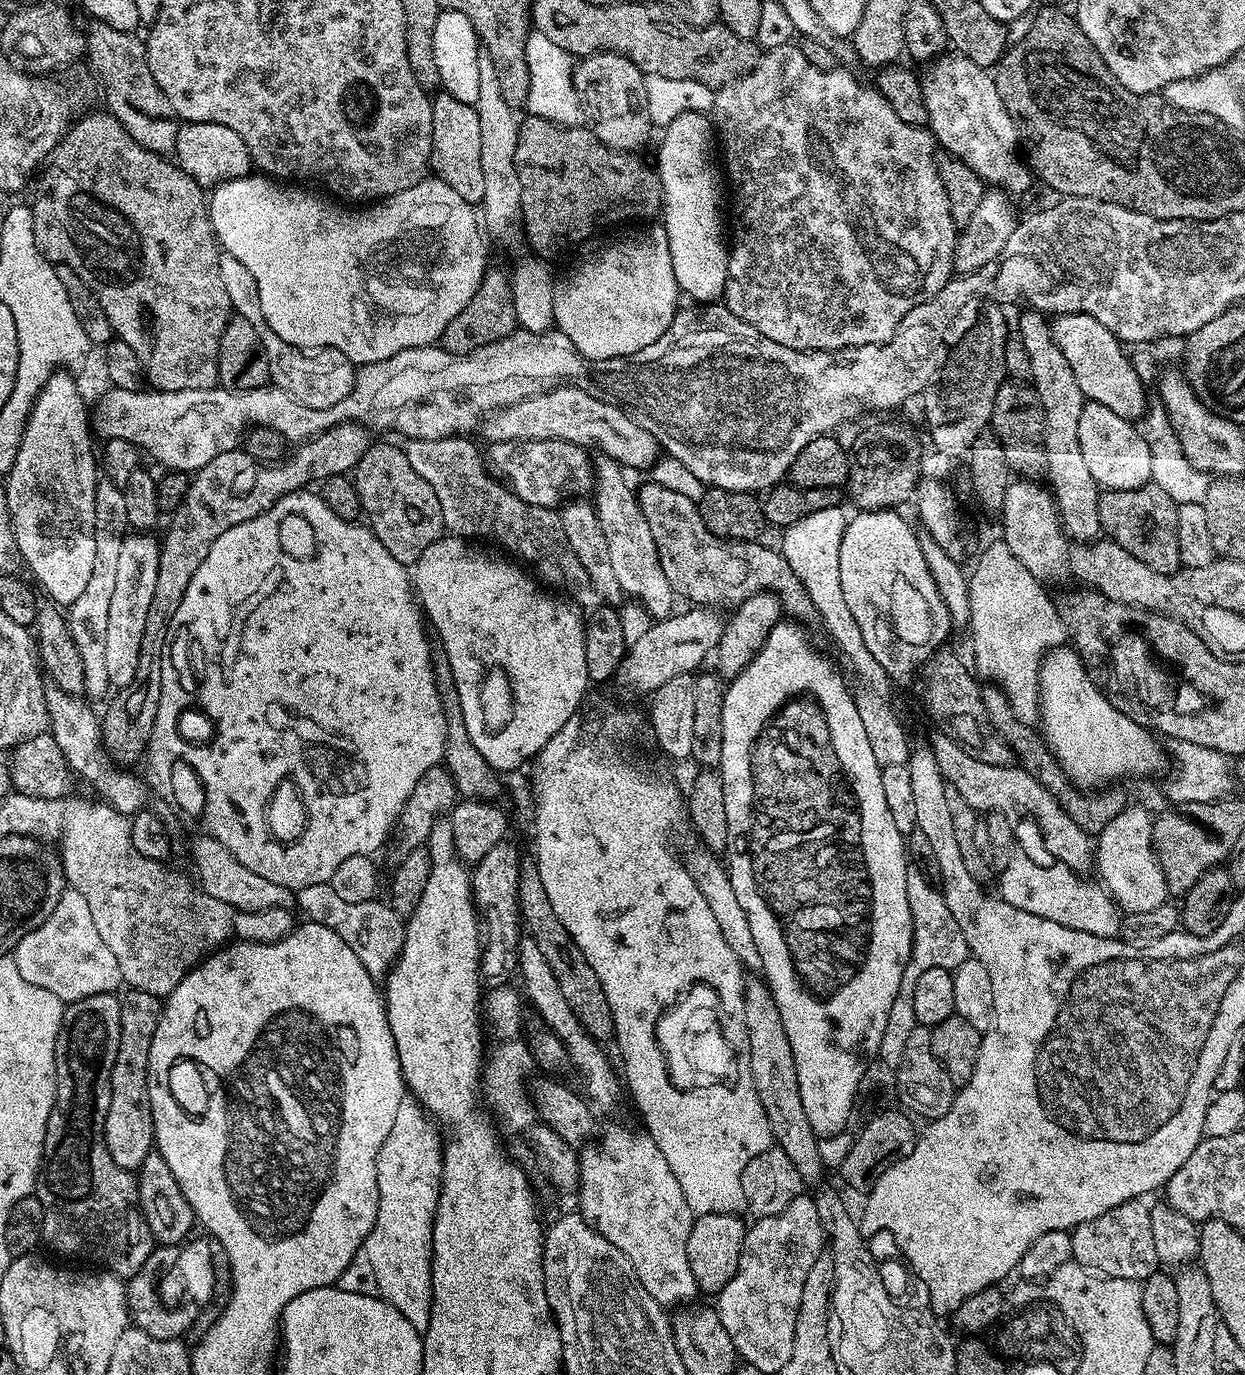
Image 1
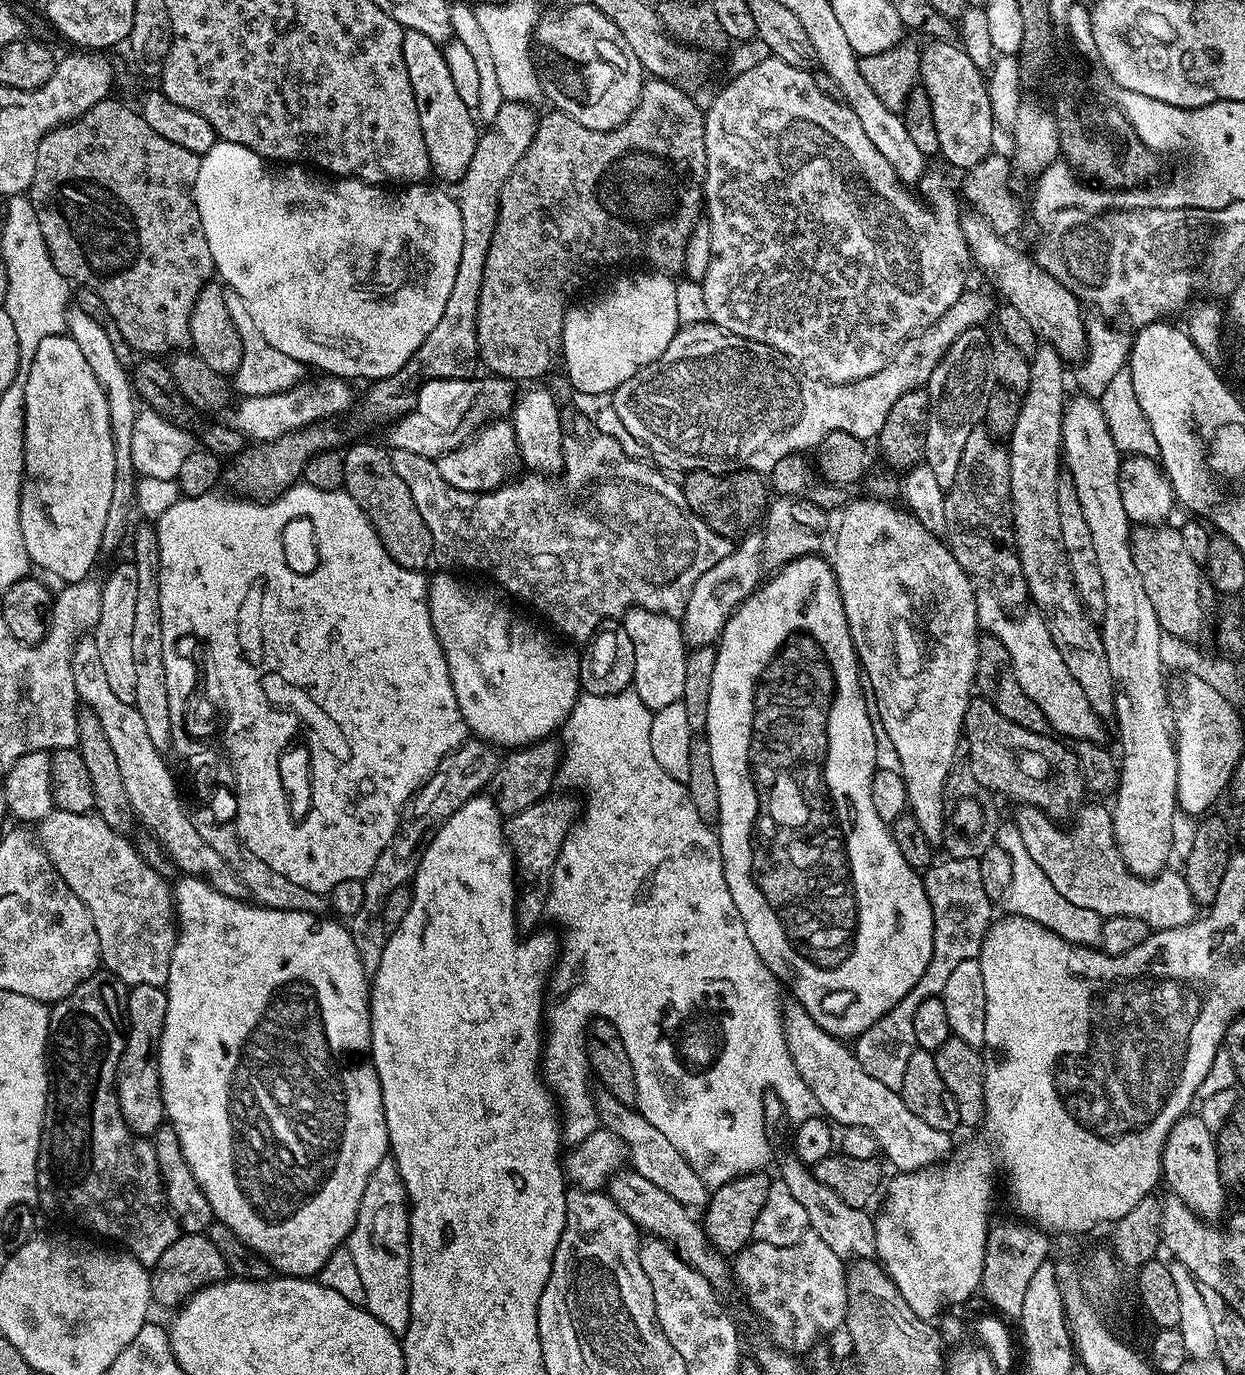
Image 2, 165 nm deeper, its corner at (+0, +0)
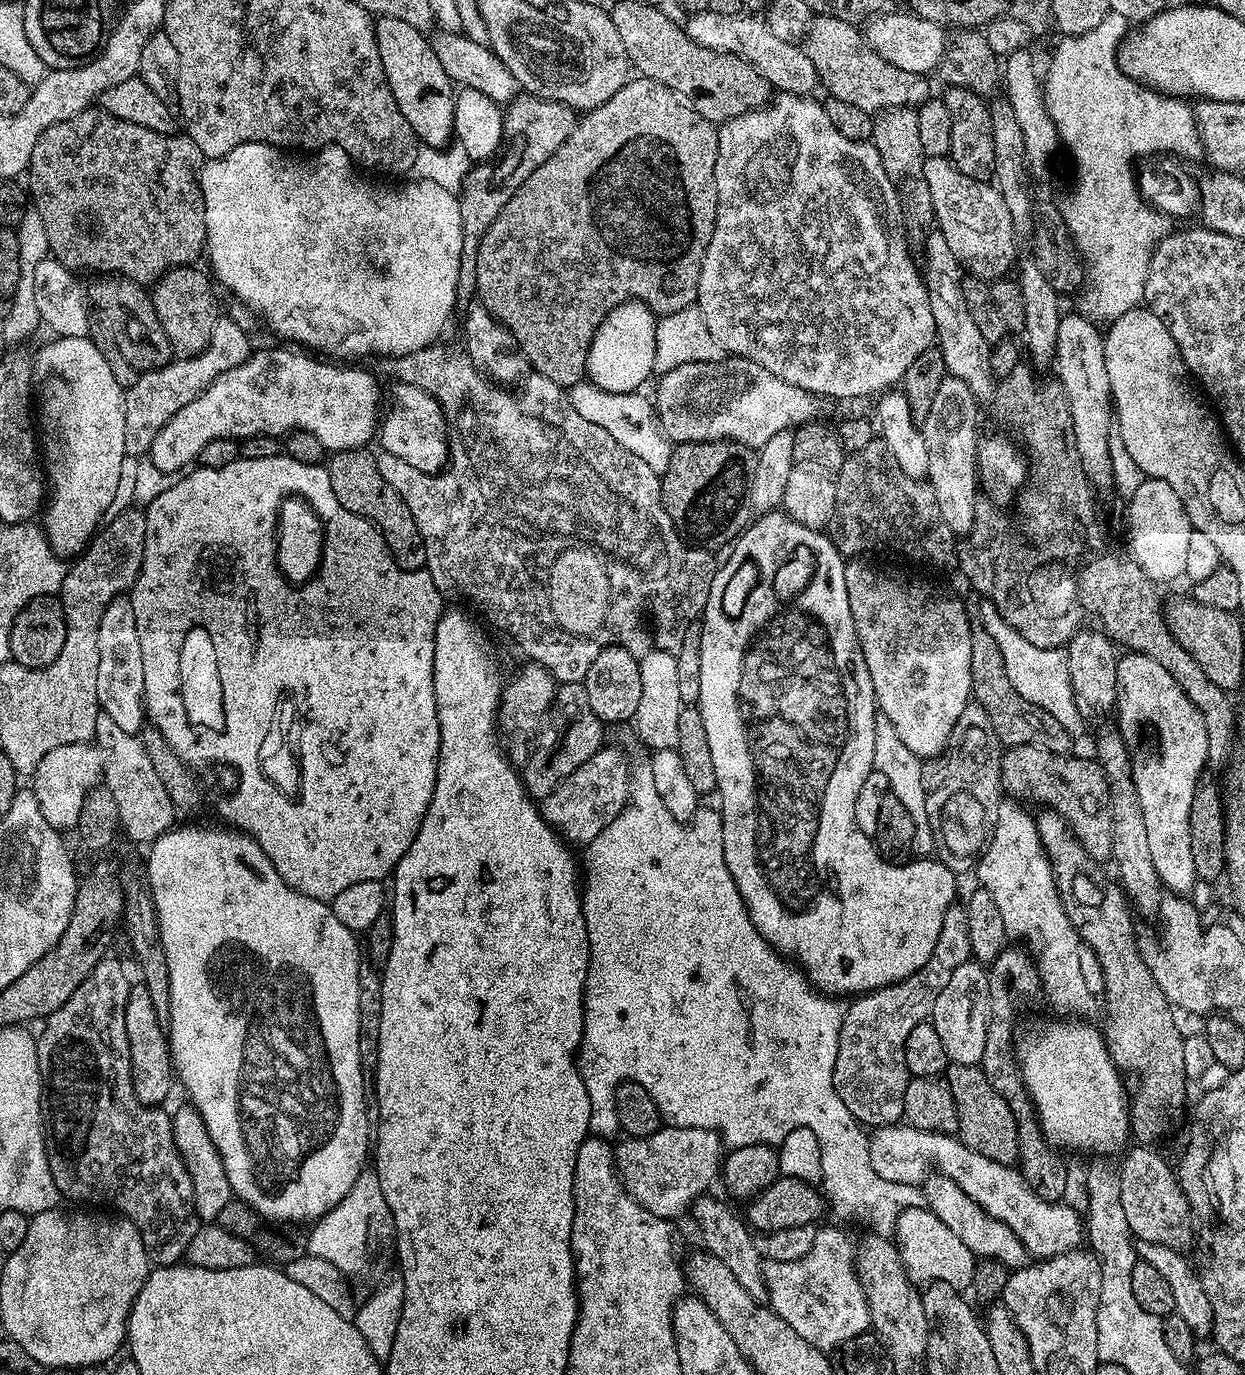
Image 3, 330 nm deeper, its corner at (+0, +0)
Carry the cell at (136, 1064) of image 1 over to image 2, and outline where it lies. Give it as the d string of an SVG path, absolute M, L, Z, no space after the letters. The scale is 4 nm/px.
M134 984L128 990L128 1019L124 1049L116 1071L118 1106L126 1126L136 1136L151 1138L165 1123L164 1103L160 1097L160 1043L166 1022L168 993L158 986Z

